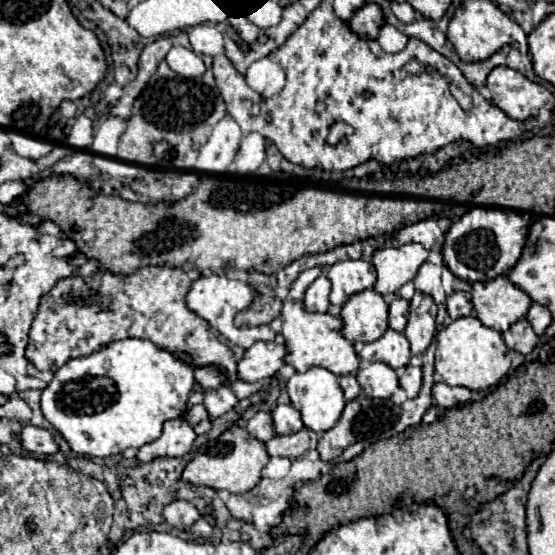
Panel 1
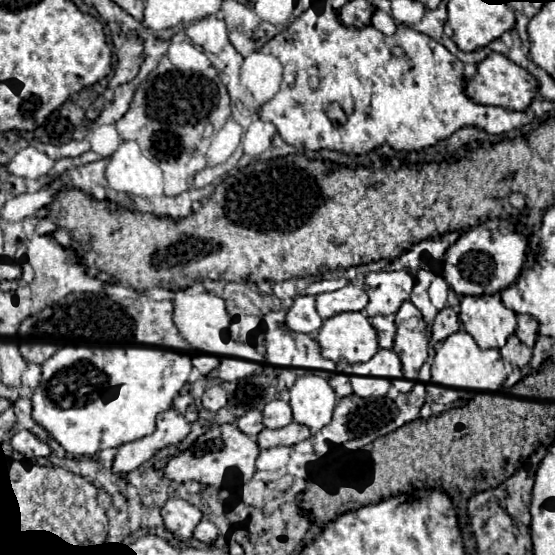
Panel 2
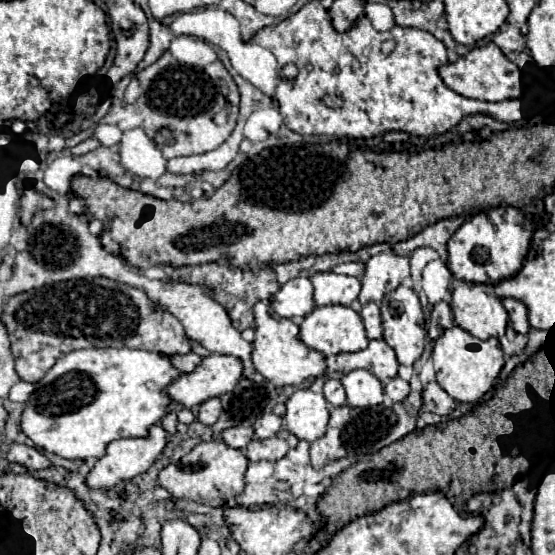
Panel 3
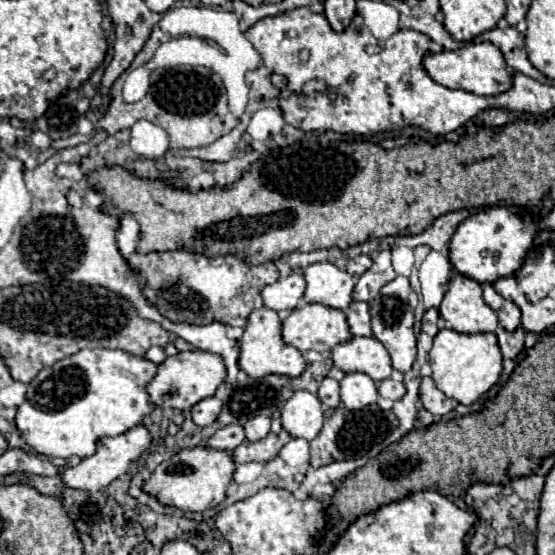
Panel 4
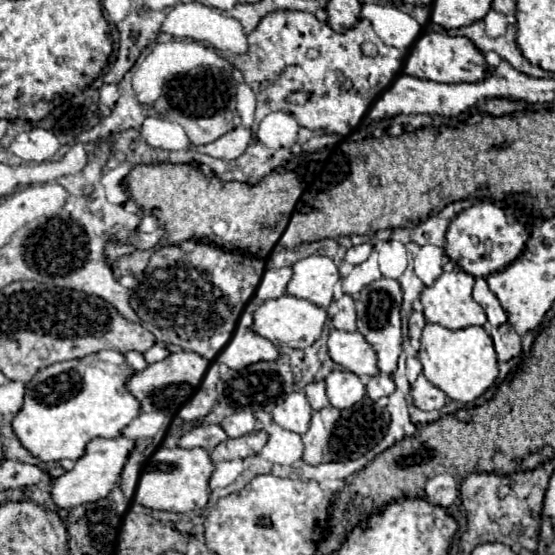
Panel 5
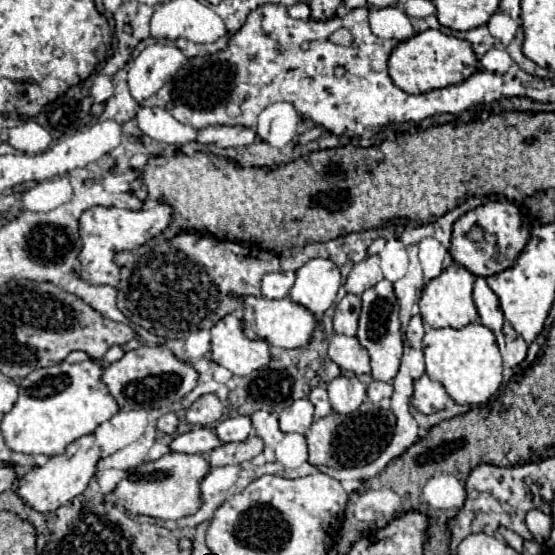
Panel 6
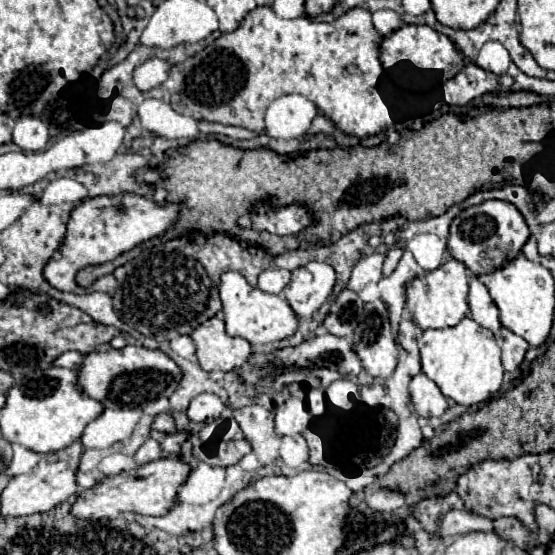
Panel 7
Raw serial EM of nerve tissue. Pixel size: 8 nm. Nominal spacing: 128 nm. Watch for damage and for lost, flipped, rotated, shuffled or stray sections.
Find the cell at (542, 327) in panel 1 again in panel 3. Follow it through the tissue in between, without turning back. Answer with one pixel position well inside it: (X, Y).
(519, 312)

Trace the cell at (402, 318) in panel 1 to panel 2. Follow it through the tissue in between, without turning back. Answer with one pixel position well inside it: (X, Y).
(386, 328)

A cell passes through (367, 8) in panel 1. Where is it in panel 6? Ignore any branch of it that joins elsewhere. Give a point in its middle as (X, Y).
(324, 6)

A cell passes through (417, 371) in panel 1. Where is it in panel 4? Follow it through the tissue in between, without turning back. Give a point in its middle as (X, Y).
(389, 389)

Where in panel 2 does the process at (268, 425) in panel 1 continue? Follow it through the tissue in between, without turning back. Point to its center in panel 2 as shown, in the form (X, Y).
(252, 423)

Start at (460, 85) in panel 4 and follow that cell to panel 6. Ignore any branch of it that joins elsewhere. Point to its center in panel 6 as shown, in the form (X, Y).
(432, 60)

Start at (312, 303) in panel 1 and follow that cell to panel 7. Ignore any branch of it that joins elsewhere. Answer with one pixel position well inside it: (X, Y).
(273, 281)

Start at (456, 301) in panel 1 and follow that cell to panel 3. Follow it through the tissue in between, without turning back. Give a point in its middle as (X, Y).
(442, 319)

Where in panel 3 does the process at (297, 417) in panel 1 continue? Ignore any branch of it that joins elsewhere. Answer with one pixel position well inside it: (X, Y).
(270, 424)

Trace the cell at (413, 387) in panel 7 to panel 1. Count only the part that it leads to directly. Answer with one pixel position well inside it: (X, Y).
(443, 394)

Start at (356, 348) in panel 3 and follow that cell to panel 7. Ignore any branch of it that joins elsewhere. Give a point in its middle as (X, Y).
(263, 319)

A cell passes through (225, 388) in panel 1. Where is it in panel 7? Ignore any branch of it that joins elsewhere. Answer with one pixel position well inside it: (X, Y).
(206, 408)

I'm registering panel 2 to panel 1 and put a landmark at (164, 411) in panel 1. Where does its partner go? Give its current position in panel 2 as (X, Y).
(164, 405)

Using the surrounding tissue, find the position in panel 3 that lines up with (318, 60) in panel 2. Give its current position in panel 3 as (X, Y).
(318, 57)

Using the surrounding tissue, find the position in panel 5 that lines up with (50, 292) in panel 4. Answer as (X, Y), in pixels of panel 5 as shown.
(54, 294)

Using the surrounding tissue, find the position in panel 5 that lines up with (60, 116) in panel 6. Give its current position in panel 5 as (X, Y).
(66, 119)

